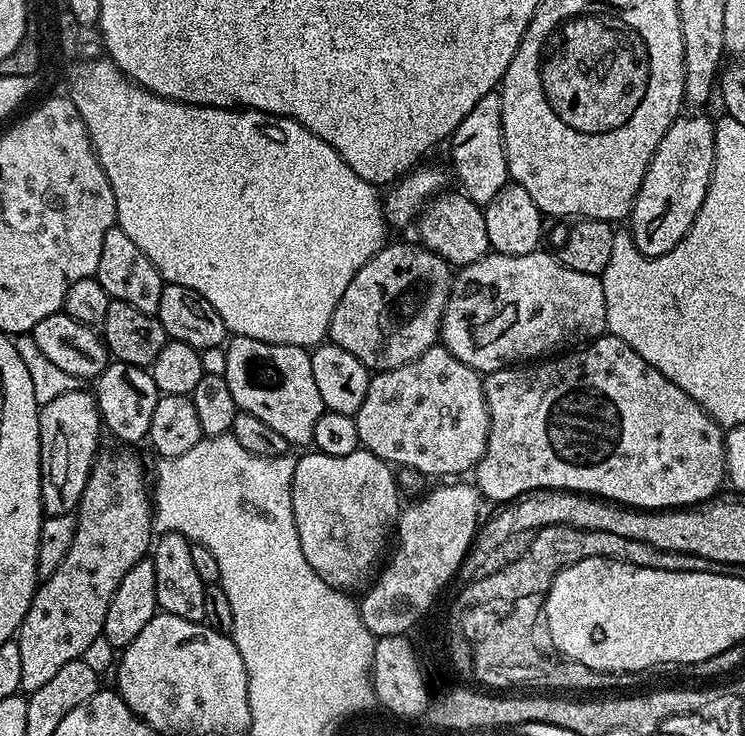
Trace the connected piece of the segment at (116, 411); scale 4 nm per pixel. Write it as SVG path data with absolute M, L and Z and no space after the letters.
M112 360L106 366L106 370L102 370L102 374L95 377L95 384L94 395L103 427L107 431L109 428L118 439L125 440L128 443L125 445L128 446L136 446L132 444L138 443L139 440L147 441L154 406L158 406L162 395L151 371L121 360Z

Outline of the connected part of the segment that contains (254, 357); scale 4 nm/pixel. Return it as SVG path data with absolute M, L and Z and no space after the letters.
M232 336L227 341L224 348L226 354L226 374L224 381L226 386L230 386L230 394L234 394L234 402L239 411L246 414L254 414L254 418L262 418L262 422L266 422L266 426L273 428L277 434L282 434L282 438L288 440L289 445L296 446L296 444L312 444L312 435L314 434L314 426L318 422L320 415L326 410L322 402L322 394L318 394L318 385L314 382L314 366L312 365L312 358L309 349L299 348L298 346L290 346L289 344L271 344L270 342L262 342L258 338L246 338L245 336Z

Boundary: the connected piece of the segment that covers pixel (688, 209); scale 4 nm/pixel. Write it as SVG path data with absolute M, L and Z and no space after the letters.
M687 114L677 116L675 122L670 126L670 130L666 130L662 142L658 142L658 150L654 150L654 154L650 158L650 166L642 178L642 186L632 202L630 213L632 241L644 256L661 256L674 250L674 246L678 246L678 242L682 242L686 230L692 228L694 218L706 198L706 190L710 186L710 178L714 170L716 125L711 119L708 121L706 117L700 116L704 114L692 115L696 116L687 116Z

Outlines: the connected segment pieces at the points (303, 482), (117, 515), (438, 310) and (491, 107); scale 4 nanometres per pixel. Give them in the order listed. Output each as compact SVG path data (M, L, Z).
M363 448L357 449L354 454L342 456L323 455L315 450L309 452L310 454L301 455L297 459L292 479L294 522L298 526L302 554L306 554L306 562L310 562L314 574L318 574L322 582L332 588L339 588L341 592L359 593L367 589L377 575L402 511L402 499L398 496L394 478L395 471L373 452Z
M101 451L92 464L92 473L86 482L86 490L82 490L80 506L74 515L76 529L74 543L66 550L66 558L62 558L62 566L54 570L49 580L37 587L30 602L30 610L26 610L26 618L20 623L18 643L22 650L22 682L20 692L31 694L37 692L66 662L83 657L86 646L94 642L104 631L106 610L110 610L110 602L114 592L126 578L126 574L139 560L149 555L154 544L154 509L150 495L149 481L144 481L144 464L135 456L135 451L107 452Z
M413 242L413 244L385 243L380 252L374 254L374 258L370 258L370 262L366 262L366 266L362 266L362 270L358 270L358 274L354 274L354 278L350 278L350 286L346 286L346 294L342 294L342 298L338 298L338 306L334 306L334 314L330 318L327 339L331 343L342 346L342 350L346 350L346 354L354 354L354 358L358 358L358 362L362 362L373 373L394 370L406 362L416 360L426 349L437 343L440 334L440 319L444 317L444 304L448 300L453 275L453 269L448 261L438 254L434 254L419 242Z
M499 91L482 94L482 98L462 118L450 137L452 168L456 171L459 191L481 206L488 204L510 182L504 135L502 134L502 98Z

